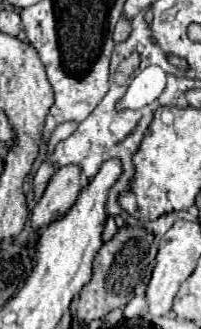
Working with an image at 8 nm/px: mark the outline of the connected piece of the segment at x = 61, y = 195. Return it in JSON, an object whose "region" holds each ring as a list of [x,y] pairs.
{"region":[[[61,166],[51,176],[43,198],[35,204],[31,222],[39,230],[51,224],[55,218],[63,216],[73,202],[77,200],[81,190],[81,170],[79,166]]]}

